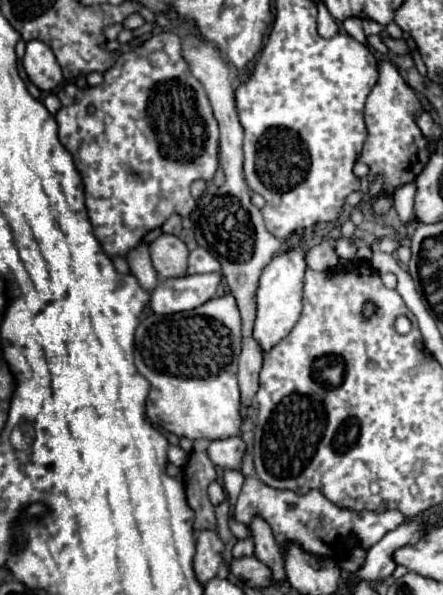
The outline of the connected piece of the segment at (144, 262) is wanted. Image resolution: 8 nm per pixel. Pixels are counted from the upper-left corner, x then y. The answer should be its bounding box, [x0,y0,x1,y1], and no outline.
[126,241,158,291]

